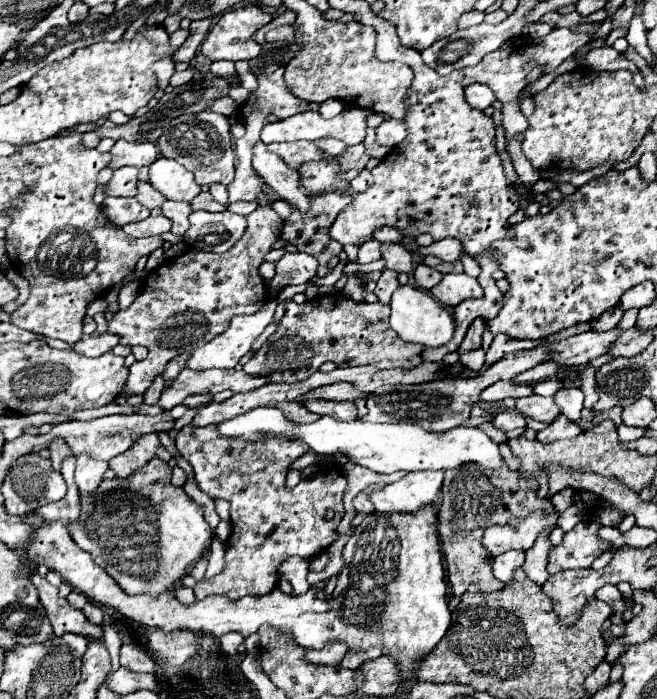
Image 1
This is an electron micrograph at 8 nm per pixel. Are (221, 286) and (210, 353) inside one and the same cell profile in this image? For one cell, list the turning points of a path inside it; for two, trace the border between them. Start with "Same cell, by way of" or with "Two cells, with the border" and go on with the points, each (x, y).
Two cells, with the border (188, 354), (189, 350), (201, 347), (208, 343), (208, 341), (212, 341), (214, 337), (220, 336), (220, 333), (228, 329), (236, 315), (245, 314)

